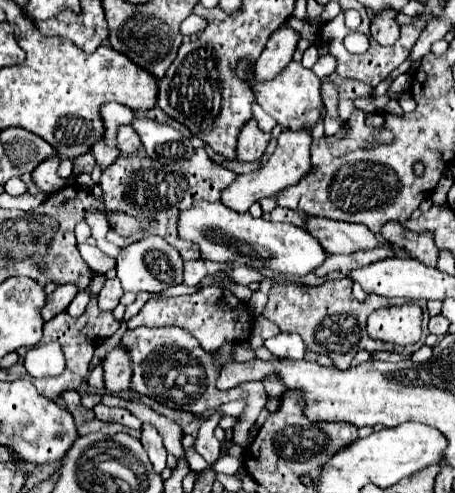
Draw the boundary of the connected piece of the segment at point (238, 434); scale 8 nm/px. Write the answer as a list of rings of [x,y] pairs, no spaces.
[[[136,327],[132,331],[126,331],[120,339],[120,345],[128,349],[132,359],[132,391],[152,397],[158,403],[182,409],[194,415],[204,415],[204,411],[216,411],[220,405],[236,399],[246,401],[244,413],[238,417],[238,423],[234,427],[234,445],[246,447],[246,441],[250,437],[250,429],[256,423],[256,417],[264,409],[264,387],[262,383],[244,383],[230,391],[218,391],[214,381],[218,377],[218,365],[210,353],[206,353],[198,341],[180,327],[162,327],[162,329],[150,329],[150,327]]]

